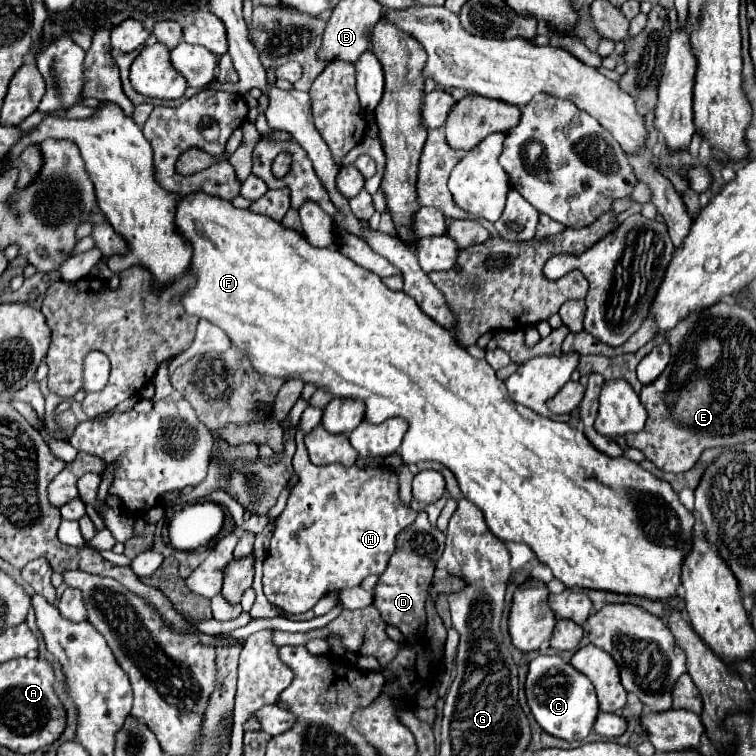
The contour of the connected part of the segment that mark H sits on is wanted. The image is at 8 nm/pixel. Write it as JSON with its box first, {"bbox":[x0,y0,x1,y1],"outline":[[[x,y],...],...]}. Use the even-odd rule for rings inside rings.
{"bbox":[262,424,416,614],"outline":[[[300,424],[296,426],[296,452],[292,464],[298,472],[298,482],[294,484],[284,512],[276,518],[276,530],[272,534],[270,550],[264,560],[262,586],[266,598],[290,614],[300,614],[310,610],[326,594],[338,592],[342,588],[360,586],[370,574],[382,574],[386,564],[396,550],[396,536],[402,528],[416,520],[416,512],[398,496],[398,476],[388,466],[378,468],[358,468],[356,464],[346,468],[342,464],[314,466],[308,460],[304,435]]]}

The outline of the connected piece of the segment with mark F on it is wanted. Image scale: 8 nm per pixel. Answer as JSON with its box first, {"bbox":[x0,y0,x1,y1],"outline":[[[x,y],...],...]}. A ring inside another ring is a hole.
{"bbox":[176,196,696,600],"outline":[[[196,196],[182,198],[178,202],[178,212],[176,212],[176,224],[180,234],[192,242],[194,246],[194,258],[188,274],[196,276],[196,288],[192,288],[184,298],[182,304],[188,314],[204,318],[212,324],[218,324],[228,338],[232,340],[234,346],[244,350],[248,358],[252,360],[252,366],[260,374],[268,376],[278,376],[284,380],[290,378],[300,378],[304,382],[314,382],[318,388],[328,388],[336,398],[338,396],[350,396],[350,398],[360,398],[366,404],[366,420],[372,424],[380,424],[386,418],[392,416],[402,416],[408,420],[410,428],[402,440],[400,446],[400,456],[404,464],[416,464],[420,460],[436,460],[442,462],[452,470],[456,476],[460,490],[464,498],[468,498],[472,504],[476,504],[486,518],[486,524],[490,532],[500,538],[502,542],[522,542],[532,548],[536,558],[546,564],[554,578],[558,578],[566,588],[588,588],[588,590],[604,590],[604,592],[616,592],[616,594],[632,594],[640,598],[650,598],[650,600],[668,600],[678,596],[678,586],[680,586],[680,570],[684,564],[684,558],[688,556],[692,548],[692,538],[694,538],[694,524],[696,518],[690,510],[686,510],[678,494],[672,490],[672,486],[664,480],[658,480],[650,472],[646,472],[640,464],[628,460],[628,458],[612,458],[596,450],[586,434],[580,428],[572,428],[566,422],[536,416],[536,412],[518,406],[512,402],[508,396],[508,390],[502,380],[496,378],[494,368],[486,360],[476,360],[472,358],[456,340],[450,336],[450,332],[442,326],[438,326],[432,318],[424,316],[420,312],[416,300],[404,292],[392,292],[388,290],[380,276],[354,264],[350,258],[346,258],[338,248],[314,248],[310,246],[302,234],[284,228],[282,224],[276,224],[274,220],[268,220],[266,216],[256,216],[248,210],[238,210],[234,208],[228,200],[220,200],[218,196]]]}

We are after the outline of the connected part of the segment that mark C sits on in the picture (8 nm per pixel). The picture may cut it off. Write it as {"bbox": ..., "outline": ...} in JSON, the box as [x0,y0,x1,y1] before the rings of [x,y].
{"bbox":[526,656,600,742],"outline":[[[538,656],[530,662],[530,672],[526,678],[526,698],[542,730],[568,742],[584,740],[592,732],[594,720],[600,712],[596,690],[590,678],[578,672],[570,662],[564,662],[560,656]]]}

